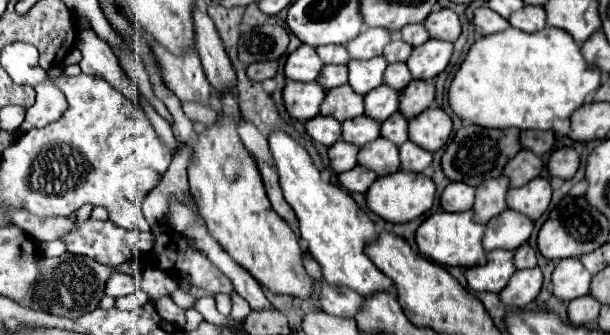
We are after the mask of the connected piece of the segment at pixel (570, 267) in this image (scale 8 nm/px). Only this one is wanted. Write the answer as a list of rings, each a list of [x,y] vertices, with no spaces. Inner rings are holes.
[[[565,258],[559,260],[553,270],[553,294],[563,300],[571,302],[575,298],[587,296],[591,284],[591,274],[583,268],[579,258]]]

